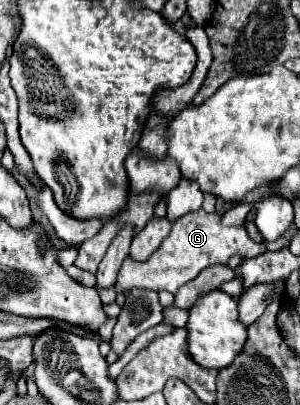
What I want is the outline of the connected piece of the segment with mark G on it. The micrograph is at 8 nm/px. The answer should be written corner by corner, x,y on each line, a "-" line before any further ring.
204,210
188,212
186,216
178,218
172,226
170,236
160,244
160,248
144,262
136,262
132,256
126,256
122,268
118,272
116,292
124,292
130,288
148,288
148,290
168,290
178,292
178,288
190,280
194,280
206,266
210,264
226,264
230,256
242,254
244,258
258,256
266,250
264,244
258,244
248,238
246,228
226,228
220,224
218,214
206,214

